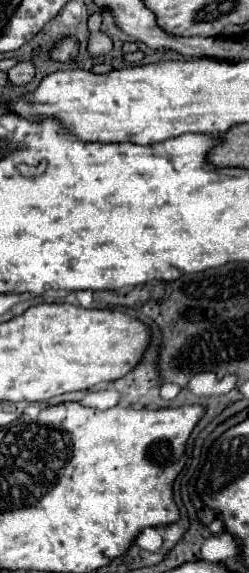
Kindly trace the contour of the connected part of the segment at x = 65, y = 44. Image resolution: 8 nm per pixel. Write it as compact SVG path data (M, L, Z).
M67 38L59 44L55 44L53 48L53 60L57 62L67 62L67 58L75 58L77 56L77 50L79 50L79 44L75 38Z

